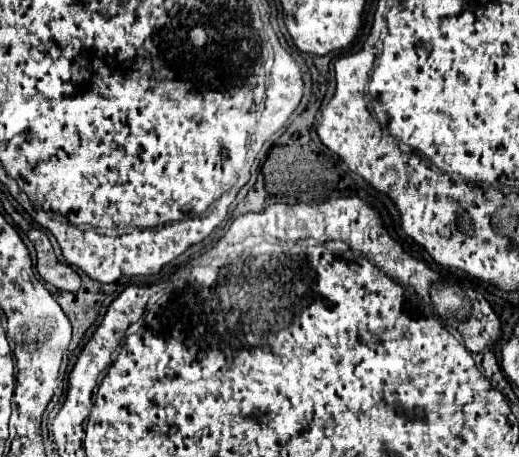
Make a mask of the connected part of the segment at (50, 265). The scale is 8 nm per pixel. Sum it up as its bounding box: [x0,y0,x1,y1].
[27,228,81,292]

